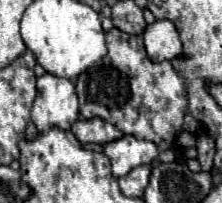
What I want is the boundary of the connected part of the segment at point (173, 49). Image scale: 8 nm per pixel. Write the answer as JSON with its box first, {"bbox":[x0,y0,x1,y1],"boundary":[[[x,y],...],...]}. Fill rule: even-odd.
{"bbox":[144,21,184,63],"boundary":[[[154,21],[144,31],[144,45],[148,51],[148,57],[154,63],[160,61],[172,61],[184,57],[184,45],[180,41],[180,35],[170,21]]]}

